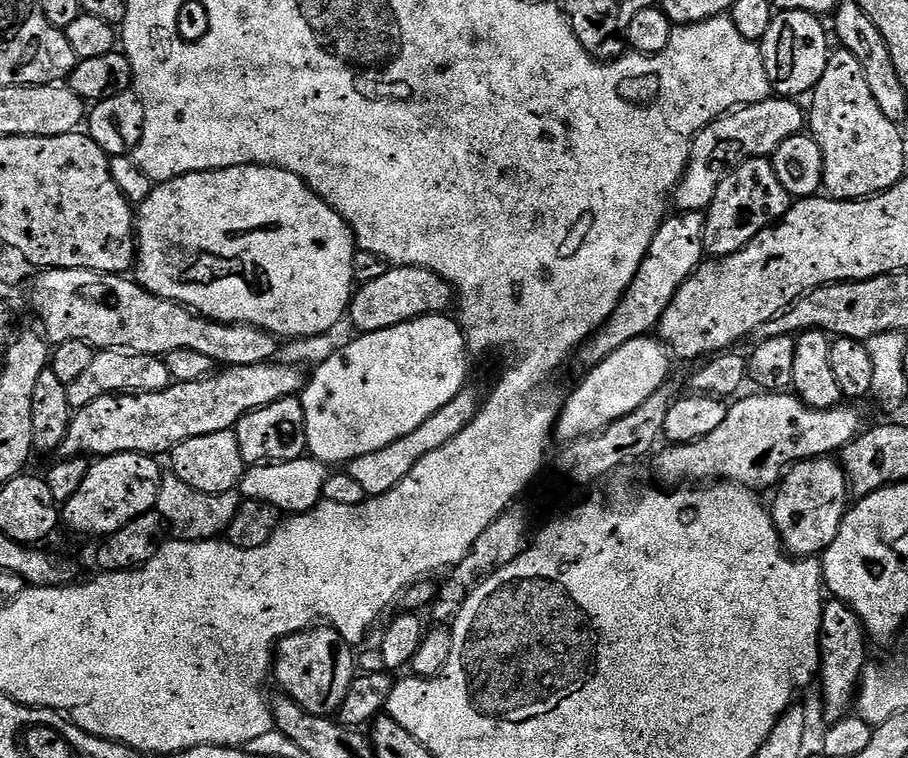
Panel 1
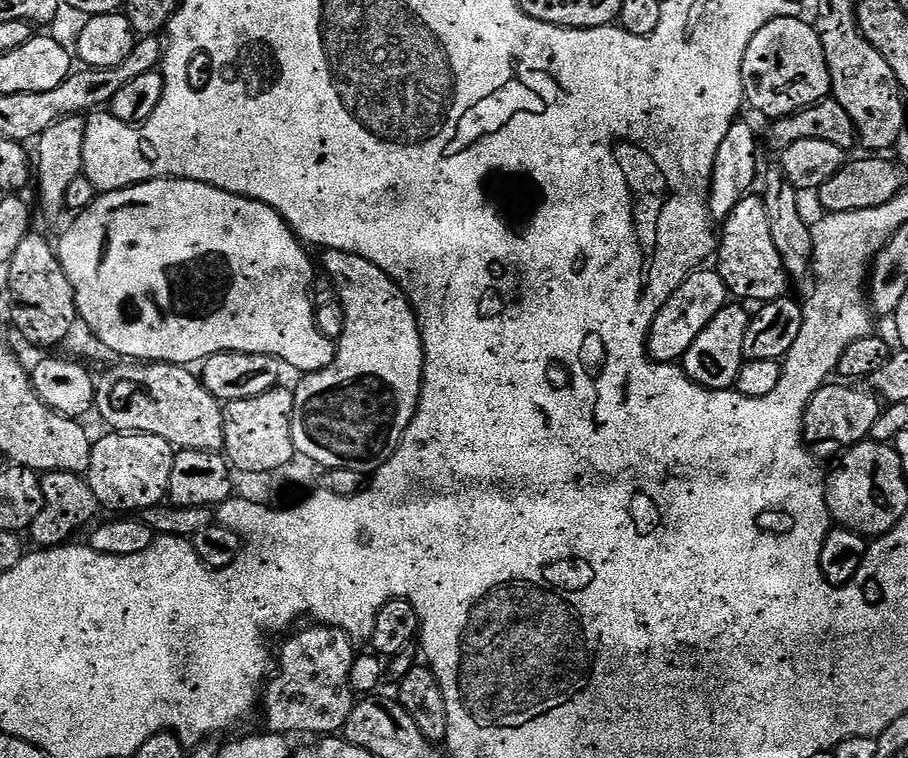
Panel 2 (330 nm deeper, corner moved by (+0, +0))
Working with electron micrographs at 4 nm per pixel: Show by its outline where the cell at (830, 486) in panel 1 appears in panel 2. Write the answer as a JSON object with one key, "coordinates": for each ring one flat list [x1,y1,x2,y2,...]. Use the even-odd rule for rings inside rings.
{"coordinates":[[829,382,819,388,804,415,804,444,816,458,835,457,869,439,874,422,878,422,882,411,881,397,875,391,848,382,839,383]]}

